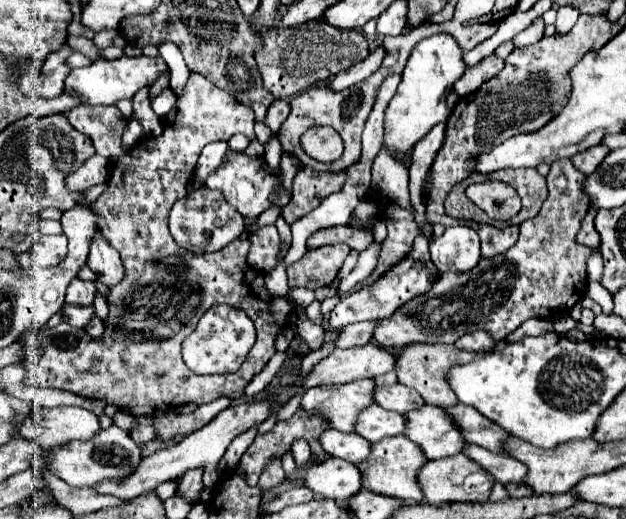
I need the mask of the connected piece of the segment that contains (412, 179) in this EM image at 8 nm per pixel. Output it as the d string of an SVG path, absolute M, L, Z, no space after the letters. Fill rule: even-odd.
M445 123L437 124L416 144L413 150L409 169L409 192L411 202L416 208L416 216L414 218L416 218L418 224L424 224L424 203L421 191L424 185L424 178L442 147L445 131Z

